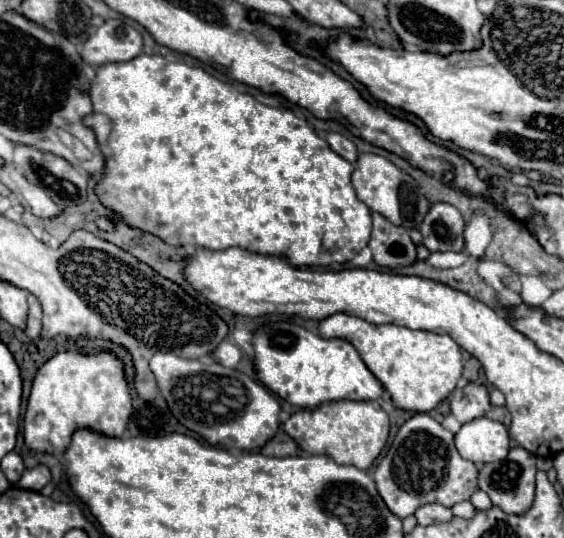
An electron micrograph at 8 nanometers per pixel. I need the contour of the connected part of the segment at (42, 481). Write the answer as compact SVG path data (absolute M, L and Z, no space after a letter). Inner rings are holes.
M37 465L29 471L23 473L21 481L17 487L23 487L23 489L31 489L31 491L39 491L41 487L45 487L47 483L51 481L51 471L47 465Z

